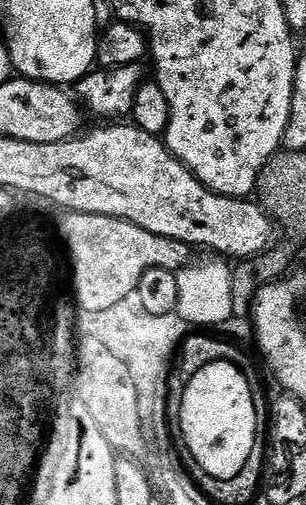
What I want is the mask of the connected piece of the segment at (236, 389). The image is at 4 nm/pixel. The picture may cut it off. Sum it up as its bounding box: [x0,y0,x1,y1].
[180,359,258,479]

